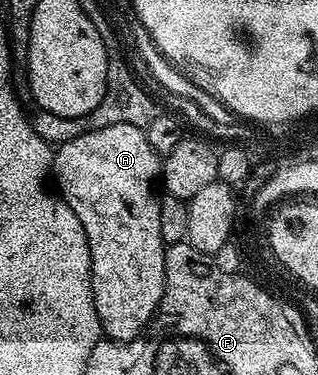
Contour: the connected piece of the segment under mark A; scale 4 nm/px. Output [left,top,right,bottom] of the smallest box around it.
[52,124,167,343]

